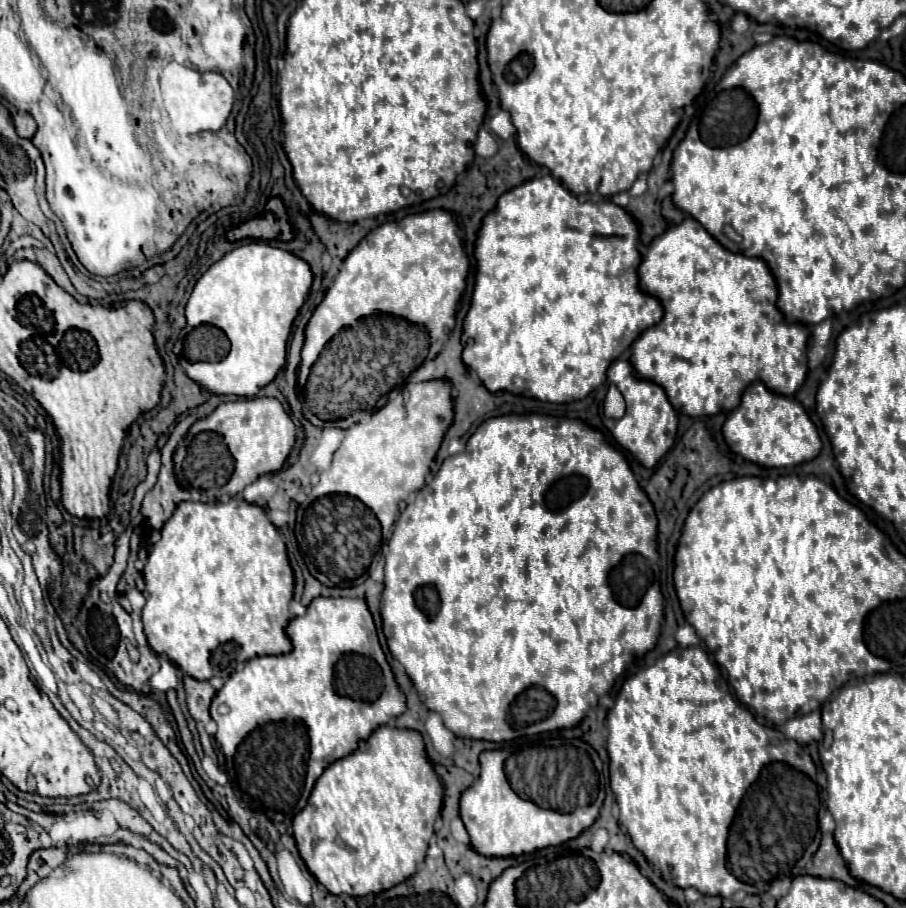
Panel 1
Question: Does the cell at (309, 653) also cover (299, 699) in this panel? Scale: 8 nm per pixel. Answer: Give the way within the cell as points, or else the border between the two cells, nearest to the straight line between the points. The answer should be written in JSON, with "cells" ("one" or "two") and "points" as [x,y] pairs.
{"cells":"one","points":[[302,680]]}

